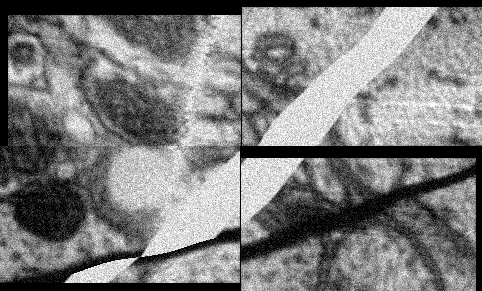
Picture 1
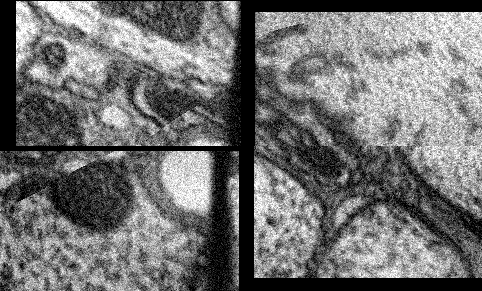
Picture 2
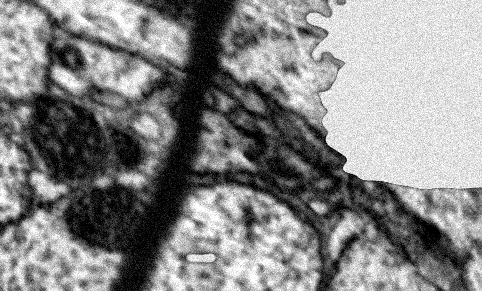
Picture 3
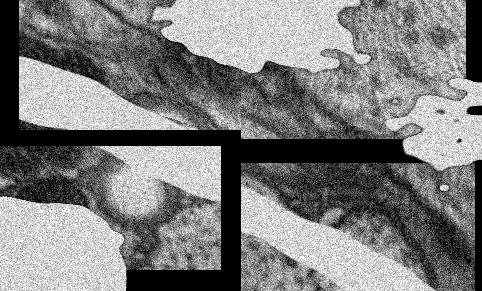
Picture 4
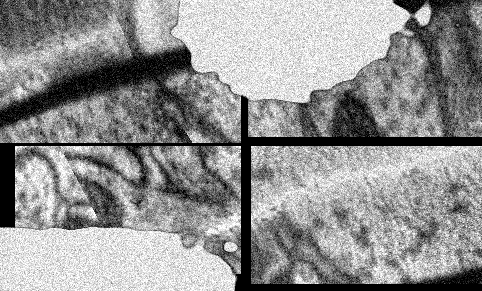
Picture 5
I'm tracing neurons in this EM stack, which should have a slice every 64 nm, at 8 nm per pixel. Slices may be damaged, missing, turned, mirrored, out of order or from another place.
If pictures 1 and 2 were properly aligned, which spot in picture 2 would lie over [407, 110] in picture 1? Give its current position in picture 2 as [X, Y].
[413, 85]

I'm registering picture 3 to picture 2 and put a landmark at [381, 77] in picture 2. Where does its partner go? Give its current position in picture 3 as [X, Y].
[328, 61]

